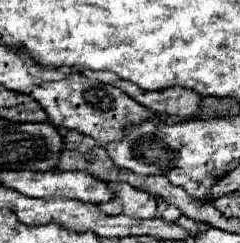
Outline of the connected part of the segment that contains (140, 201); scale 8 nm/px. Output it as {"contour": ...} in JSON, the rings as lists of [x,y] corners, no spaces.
{"contour":[[[112,183],[112,189],[116,191],[114,201],[108,201],[100,205],[104,213],[110,215],[128,215],[128,217],[138,217],[138,219],[148,219],[156,217],[156,199],[146,193],[130,187],[128,183]]]}

